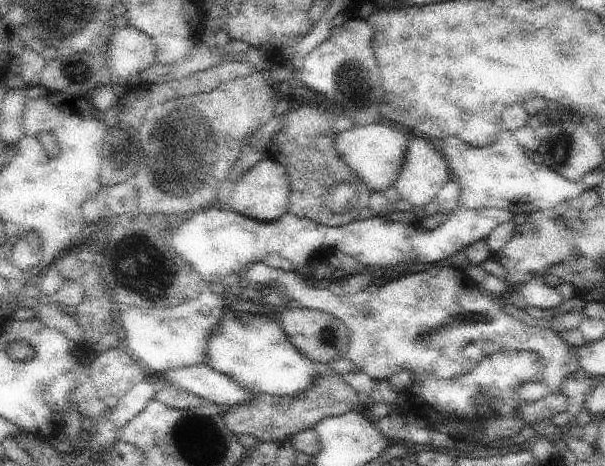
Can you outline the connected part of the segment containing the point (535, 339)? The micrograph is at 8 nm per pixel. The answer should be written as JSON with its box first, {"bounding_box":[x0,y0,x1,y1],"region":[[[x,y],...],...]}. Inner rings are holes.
{"bounding_box":[275,265,582,392],"region":[[[432,265],[425,271],[410,273],[384,283],[377,293],[364,290],[352,295],[337,296],[332,294],[327,286],[309,286],[298,272],[284,270],[280,270],[280,275],[276,275],[275,287],[284,290],[294,304],[328,312],[341,319],[351,331],[346,358],[377,382],[388,381],[392,375],[401,371],[410,371],[416,377],[426,374],[441,380],[451,380],[471,372],[485,357],[504,350],[528,350],[543,357],[545,376],[542,377],[542,382],[553,392],[563,386],[564,379],[571,376],[572,372],[582,369],[573,347],[562,340],[554,330],[540,323],[530,326],[506,313],[500,297],[495,298],[483,291],[477,282],[466,275],[463,267]]]}

